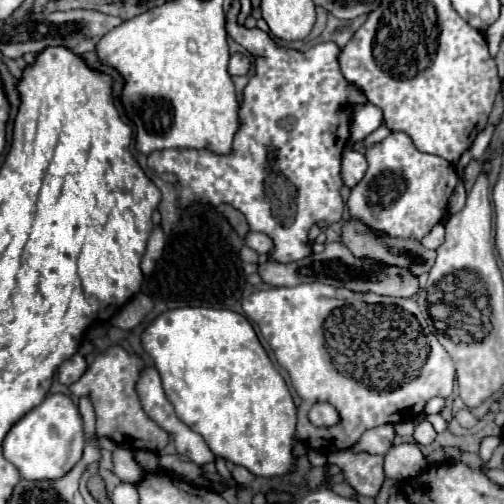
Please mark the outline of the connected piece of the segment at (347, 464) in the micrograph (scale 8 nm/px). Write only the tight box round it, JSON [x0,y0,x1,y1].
[328,450,384,496]

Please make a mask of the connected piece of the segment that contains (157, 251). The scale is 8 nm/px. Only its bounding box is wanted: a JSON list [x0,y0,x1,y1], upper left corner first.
[142,228,164,274]

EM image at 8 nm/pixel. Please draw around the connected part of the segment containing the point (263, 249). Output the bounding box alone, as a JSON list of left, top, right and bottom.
[244,232,272,254]

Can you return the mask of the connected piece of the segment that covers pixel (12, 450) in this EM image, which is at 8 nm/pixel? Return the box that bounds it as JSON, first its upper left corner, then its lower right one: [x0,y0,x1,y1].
[4,394,84,480]

